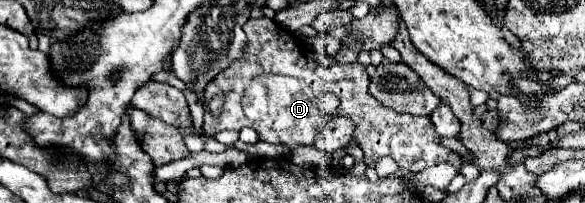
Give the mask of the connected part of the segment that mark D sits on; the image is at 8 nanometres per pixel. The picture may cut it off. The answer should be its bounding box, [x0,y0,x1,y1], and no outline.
[202,18,463,172]

